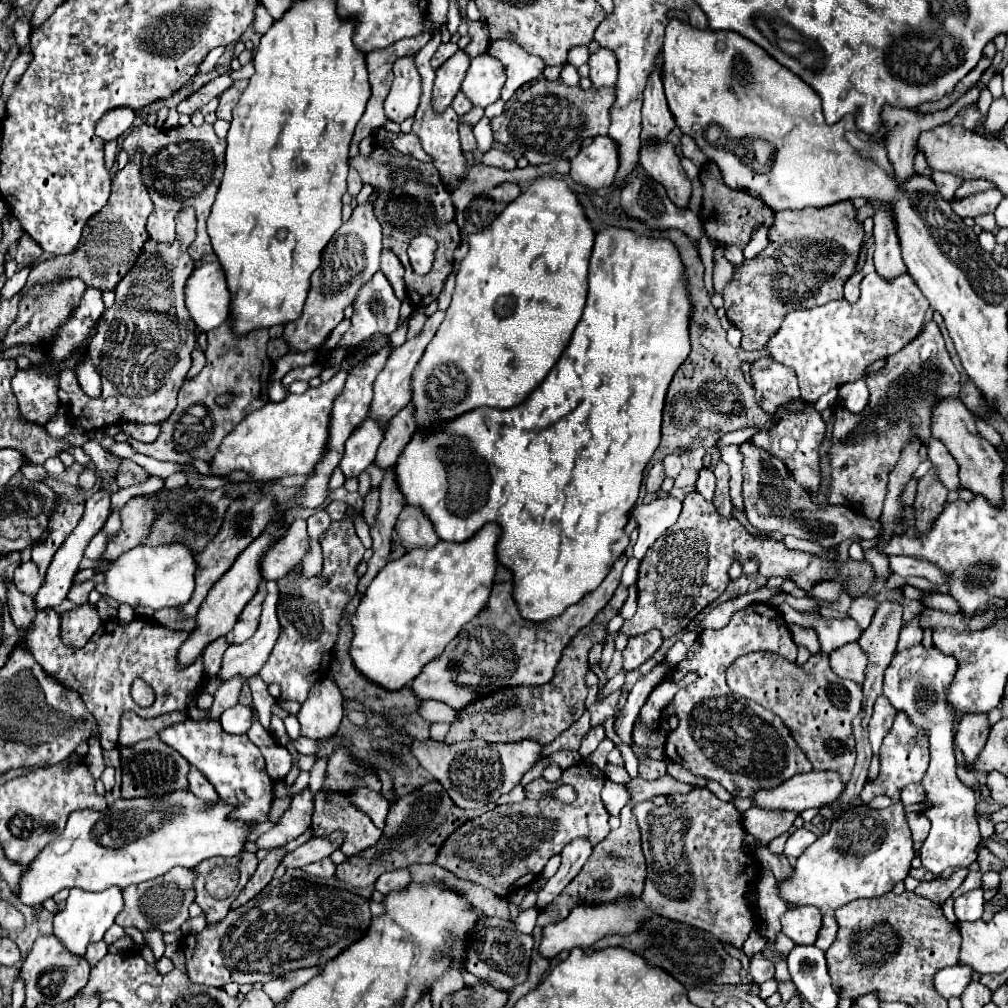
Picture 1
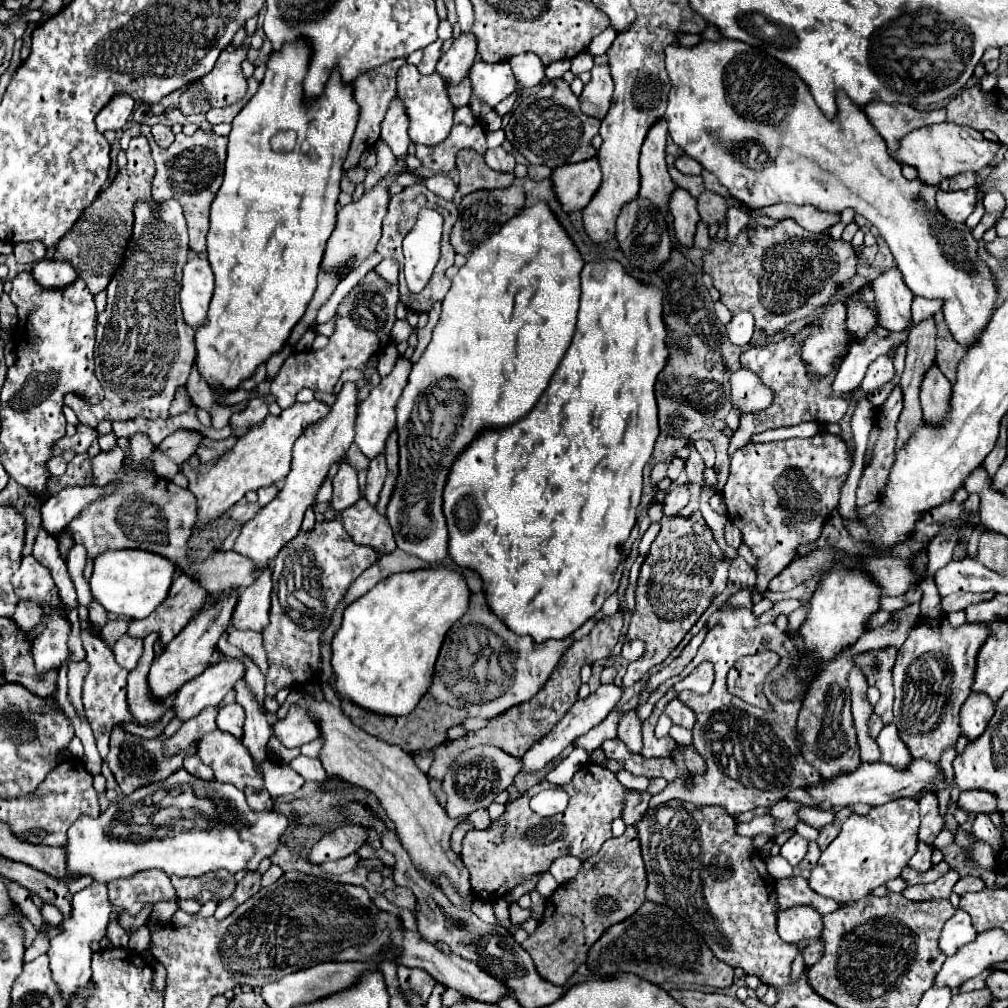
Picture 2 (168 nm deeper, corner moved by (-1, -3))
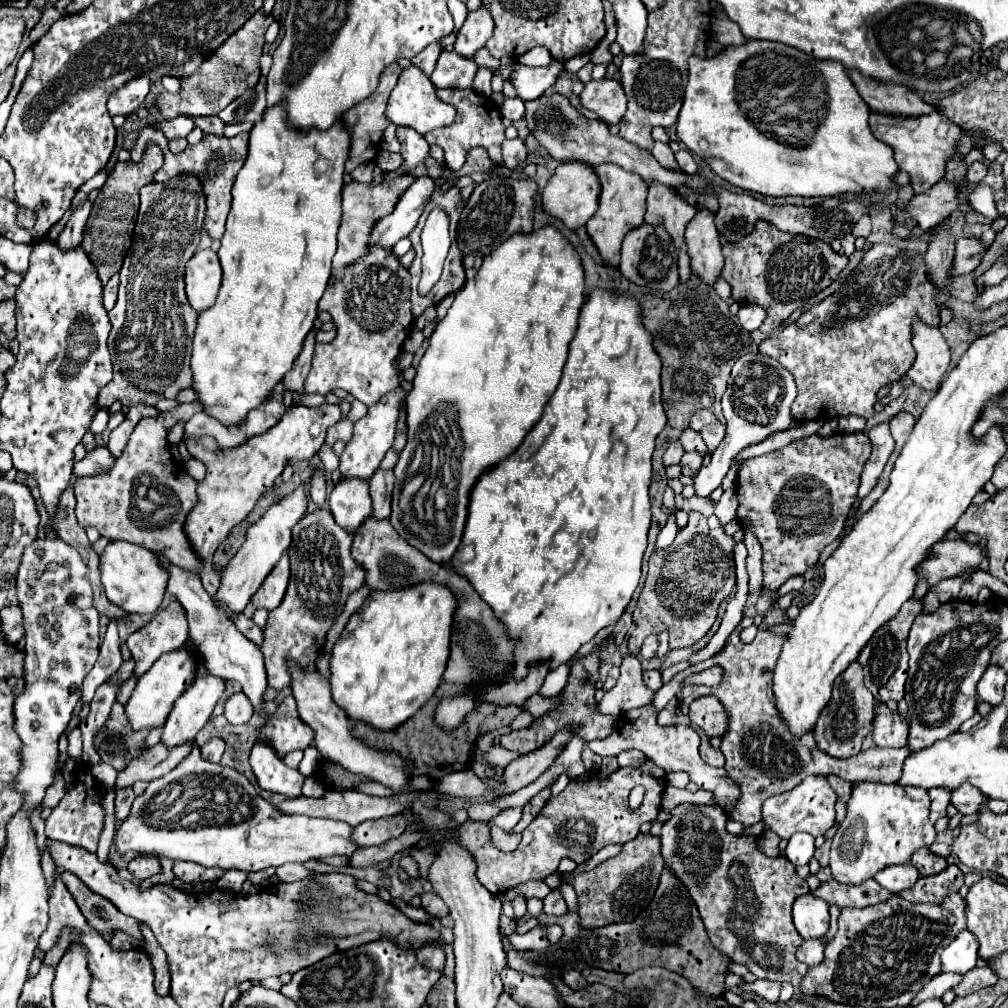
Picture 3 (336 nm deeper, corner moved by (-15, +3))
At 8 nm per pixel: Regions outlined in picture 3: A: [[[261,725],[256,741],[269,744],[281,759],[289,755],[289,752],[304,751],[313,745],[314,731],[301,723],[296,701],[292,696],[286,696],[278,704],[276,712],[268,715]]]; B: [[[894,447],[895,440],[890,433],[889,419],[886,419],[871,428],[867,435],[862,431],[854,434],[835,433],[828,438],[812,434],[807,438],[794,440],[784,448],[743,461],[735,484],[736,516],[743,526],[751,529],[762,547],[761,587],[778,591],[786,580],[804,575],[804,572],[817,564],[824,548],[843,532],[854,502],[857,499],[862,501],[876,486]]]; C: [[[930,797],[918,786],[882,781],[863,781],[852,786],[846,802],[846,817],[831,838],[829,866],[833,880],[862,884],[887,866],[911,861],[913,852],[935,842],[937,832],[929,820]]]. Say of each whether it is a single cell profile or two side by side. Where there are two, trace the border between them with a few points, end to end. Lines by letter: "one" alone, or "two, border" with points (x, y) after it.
A: one
B: two, border (867, 434), (871, 451), (860, 473), (857, 498)
C: one

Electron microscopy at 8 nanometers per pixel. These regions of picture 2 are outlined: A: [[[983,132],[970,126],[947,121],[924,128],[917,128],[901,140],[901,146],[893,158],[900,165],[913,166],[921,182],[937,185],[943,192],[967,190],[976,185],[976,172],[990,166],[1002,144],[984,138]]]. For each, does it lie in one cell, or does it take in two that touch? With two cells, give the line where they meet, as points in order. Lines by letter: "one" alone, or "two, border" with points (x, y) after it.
A: two, border (974, 173), (970, 171), (958, 173), (945, 177), (936, 184)

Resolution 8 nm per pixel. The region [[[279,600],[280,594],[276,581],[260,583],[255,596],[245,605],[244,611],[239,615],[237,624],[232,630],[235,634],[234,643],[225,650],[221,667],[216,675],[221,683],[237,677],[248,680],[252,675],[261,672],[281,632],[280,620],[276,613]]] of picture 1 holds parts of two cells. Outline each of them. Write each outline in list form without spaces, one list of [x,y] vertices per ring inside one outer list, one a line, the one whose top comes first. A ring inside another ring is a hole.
[[[268,581],[266,582],[266,591],[267,595],[265,596],[265,600],[262,603],[262,612],[260,616],[260,622],[258,625],[257,631],[248,639],[240,644],[232,643],[230,644],[228,649],[225,650],[224,655],[221,660],[221,667],[217,672],[217,679],[221,681],[221,683],[226,683],[226,681],[230,681],[234,678],[241,678],[243,680],[248,680],[249,677],[255,675],[256,673],[261,672],[261,668],[267,662],[269,654],[271,653],[277,638],[281,632],[280,620],[277,618],[277,606],[280,600],[279,590],[277,590],[276,581]]]
[[[261,582],[255,596],[245,605],[244,611],[239,615],[239,619],[237,619],[237,624],[234,625],[232,630],[235,634],[234,643],[240,644],[248,641],[255,634],[260,622],[262,603],[266,595],[266,582]]]

